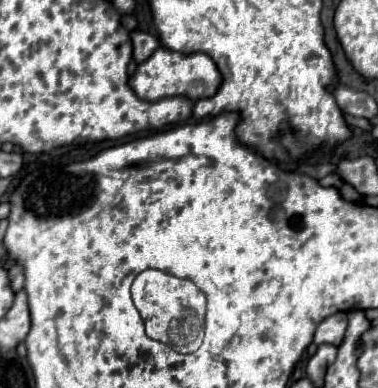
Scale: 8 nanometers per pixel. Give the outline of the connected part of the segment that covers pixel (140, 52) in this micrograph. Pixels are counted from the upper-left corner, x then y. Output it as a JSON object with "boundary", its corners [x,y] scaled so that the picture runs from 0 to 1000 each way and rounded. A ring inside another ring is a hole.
{"boundary":[[[344,80],[344,106],[349,106],[349,142],[360,152],[360,162],[376,162],[381,152],[392,152],[402,142],[402,131],[423,116],[418,101],[386,80]]]}

